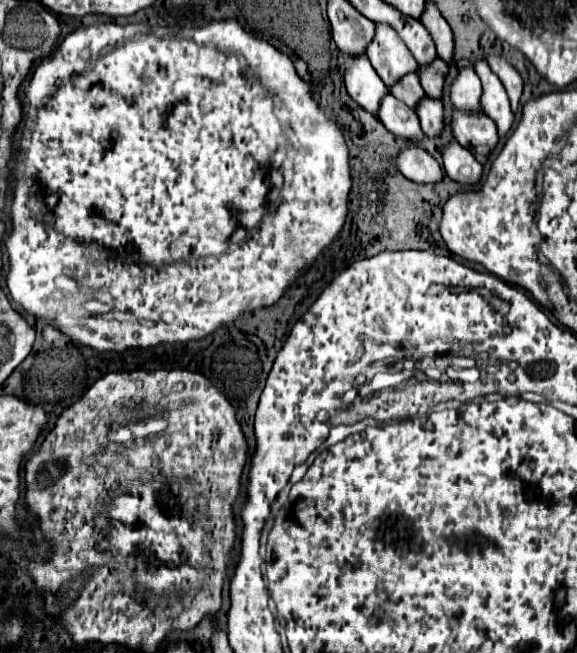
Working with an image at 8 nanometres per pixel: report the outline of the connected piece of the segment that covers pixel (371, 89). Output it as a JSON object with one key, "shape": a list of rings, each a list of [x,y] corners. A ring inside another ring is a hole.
{"shape":[[[365,55],[349,59],[349,67],[345,71],[345,85],[349,97],[359,107],[369,111],[373,117],[379,115],[381,99],[389,93],[389,89],[385,87],[385,83],[381,83],[381,79],[377,79],[377,73],[373,71]]]}

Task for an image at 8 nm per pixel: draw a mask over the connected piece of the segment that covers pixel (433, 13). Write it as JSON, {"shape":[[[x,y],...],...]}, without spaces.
{"shape":[[[427,1],[425,15],[421,17],[421,23],[429,31],[433,43],[437,47],[437,57],[443,59],[445,63],[451,63],[453,61],[453,33],[451,33],[451,27],[443,19],[443,15],[437,11],[437,7],[433,7],[433,3],[429,3],[429,1]]]}

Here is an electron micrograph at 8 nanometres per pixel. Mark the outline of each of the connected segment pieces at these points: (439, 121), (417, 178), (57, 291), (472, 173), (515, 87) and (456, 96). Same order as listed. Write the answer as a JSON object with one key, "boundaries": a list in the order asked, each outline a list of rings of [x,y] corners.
{"boundaries":[[[[423,99],[417,107],[417,117],[421,121],[423,133],[427,137],[439,137],[443,131],[443,105],[439,99]]],[[[409,145],[409,149],[403,149],[397,165],[407,179],[421,185],[433,185],[443,179],[439,163],[421,145]]],[[[213,21],[207,27],[197,28],[191,23],[183,27],[162,28],[152,27],[148,23],[122,26],[115,22],[83,27],[67,35],[53,57],[45,59],[35,69],[29,81],[27,97],[39,111],[37,133],[35,139],[31,139],[31,147],[25,159],[27,193],[20,193],[20,183],[19,188],[16,184],[13,191],[13,233],[7,239],[7,251],[11,259],[7,287],[11,297],[21,303],[27,313],[51,321],[63,335],[97,351],[125,351],[131,347],[153,347],[159,343],[201,339],[215,329],[229,325],[243,313],[273,305],[281,299],[285,289],[293,281],[297,281],[299,273],[305,271],[307,265],[313,263],[317,255],[339,235],[345,223],[351,175],[349,149],[345,145],[343,131],[319,109],[313,87],[297,75],[291,59],[287,59],[267,41],[245,33],[243,27],[235,21]]],[[[457,141],[449,143],[443,153],[443,167],[447,175],[461,185],[477,185],[483,175],[483,165],[471,155],[469,149],[461,147]]],[[[487,55],[487,63],[493,69],[493,73],[501,79],[501,83],[503,83],[503,87],[511,99],[511,109],[513,109],[513,113],[517,113],[521,91],[523,91],[521,75],[501,55]]],[[[473,69],[461,71],[451,85],[451,101],[457,109],[469,113],[483,113],[481,107],[481,81]]]]}

